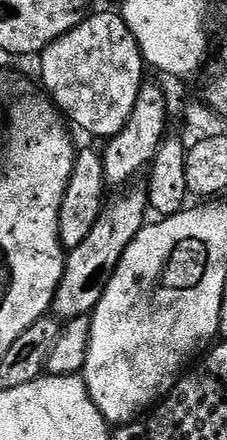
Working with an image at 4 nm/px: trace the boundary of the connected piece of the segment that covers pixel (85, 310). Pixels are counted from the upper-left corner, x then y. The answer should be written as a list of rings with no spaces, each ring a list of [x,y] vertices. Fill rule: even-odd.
[[[146,191],[131,192],[113,204],[108,203],[103,213],[97,218],[93,230],[89,230],[89,238],[81,242],[81,246],[70,249],[66,253],[63,266],[63,277],[55,291],[53,312],[60,321],[90,316],[105,294],[105,286],[111,273],[121,262],[121,254],[137,238],[143,225],[149,220],[149,205]]]

